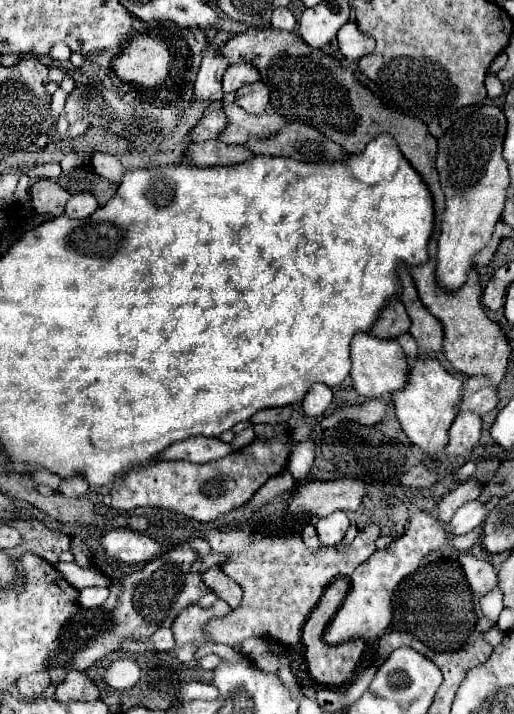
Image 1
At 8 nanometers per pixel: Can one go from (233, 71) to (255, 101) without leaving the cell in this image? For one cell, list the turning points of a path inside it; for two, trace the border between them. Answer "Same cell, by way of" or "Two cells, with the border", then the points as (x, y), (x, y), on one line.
Two cells, with the border (235, 93), (246, 84), (261, 81)

